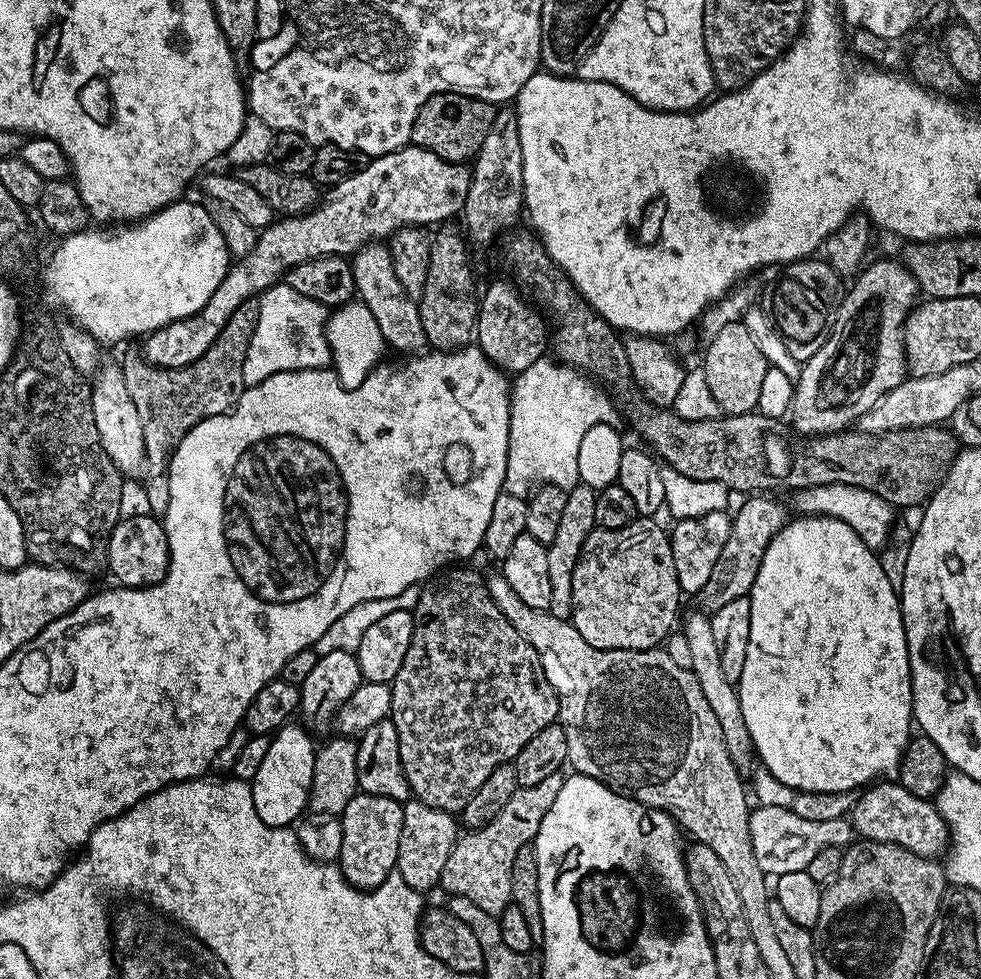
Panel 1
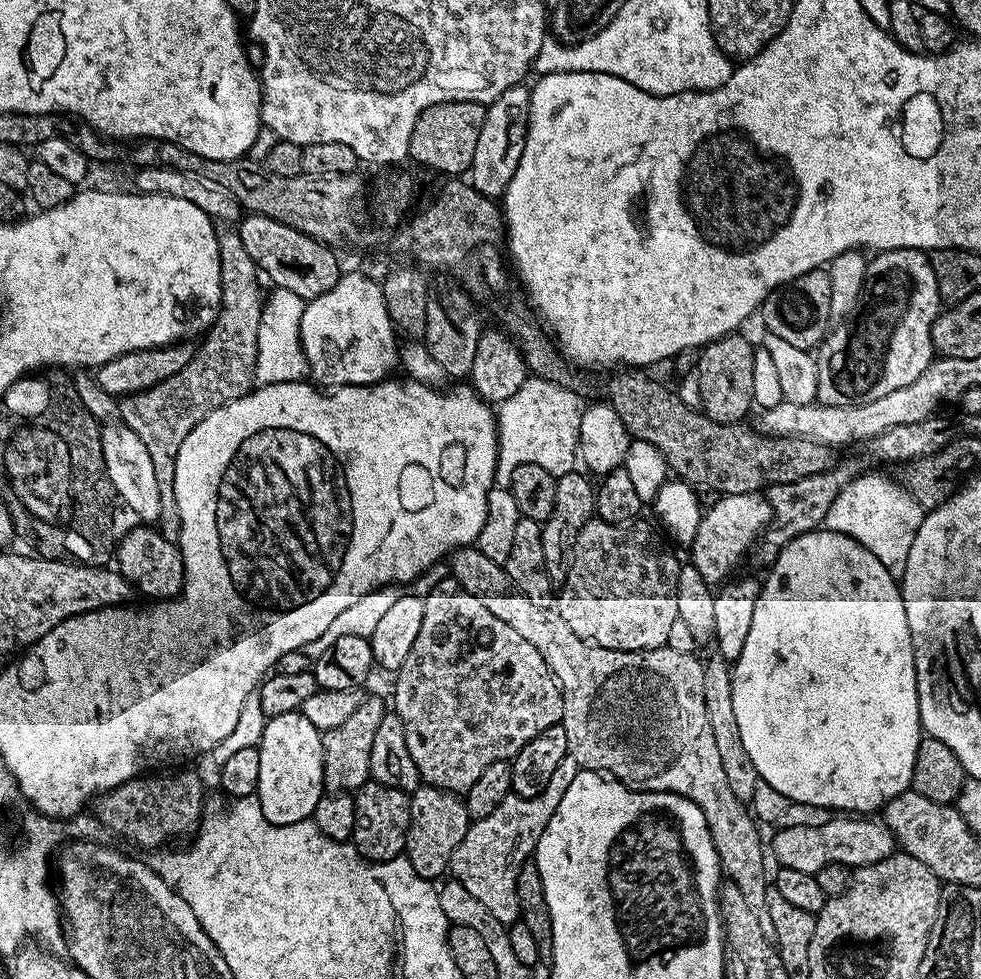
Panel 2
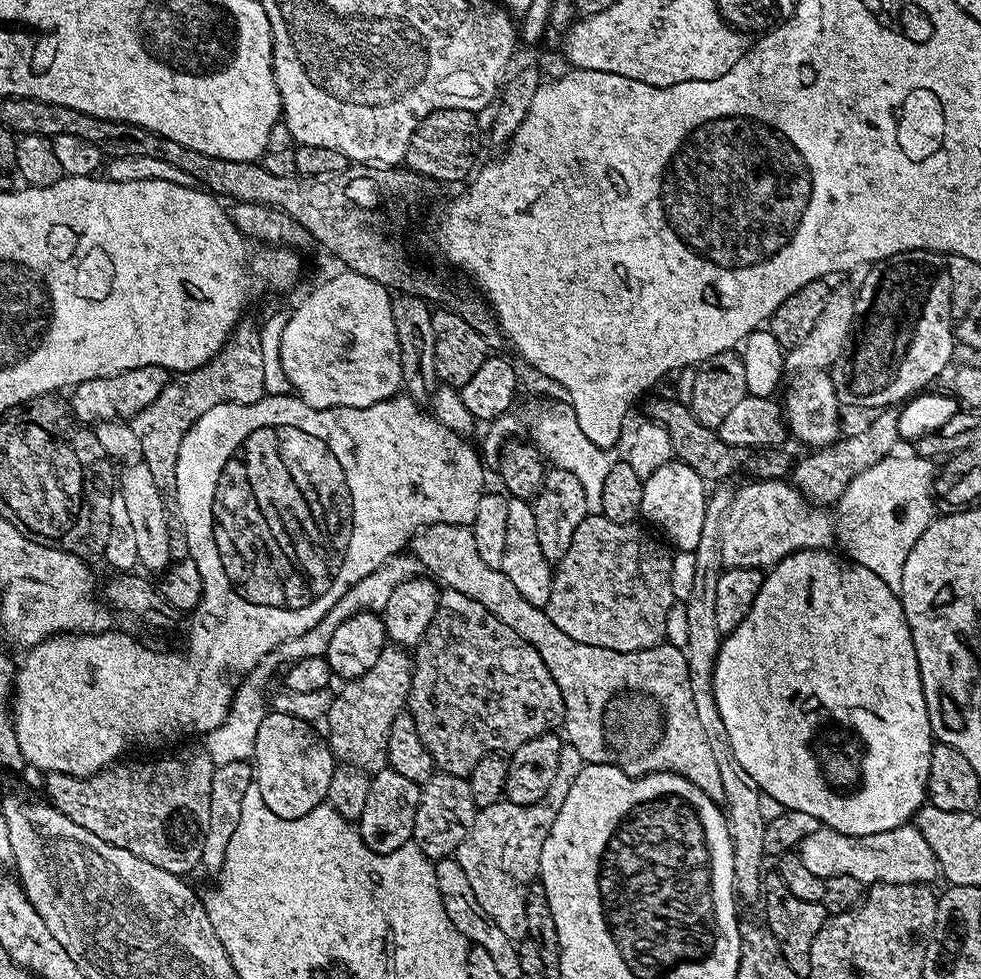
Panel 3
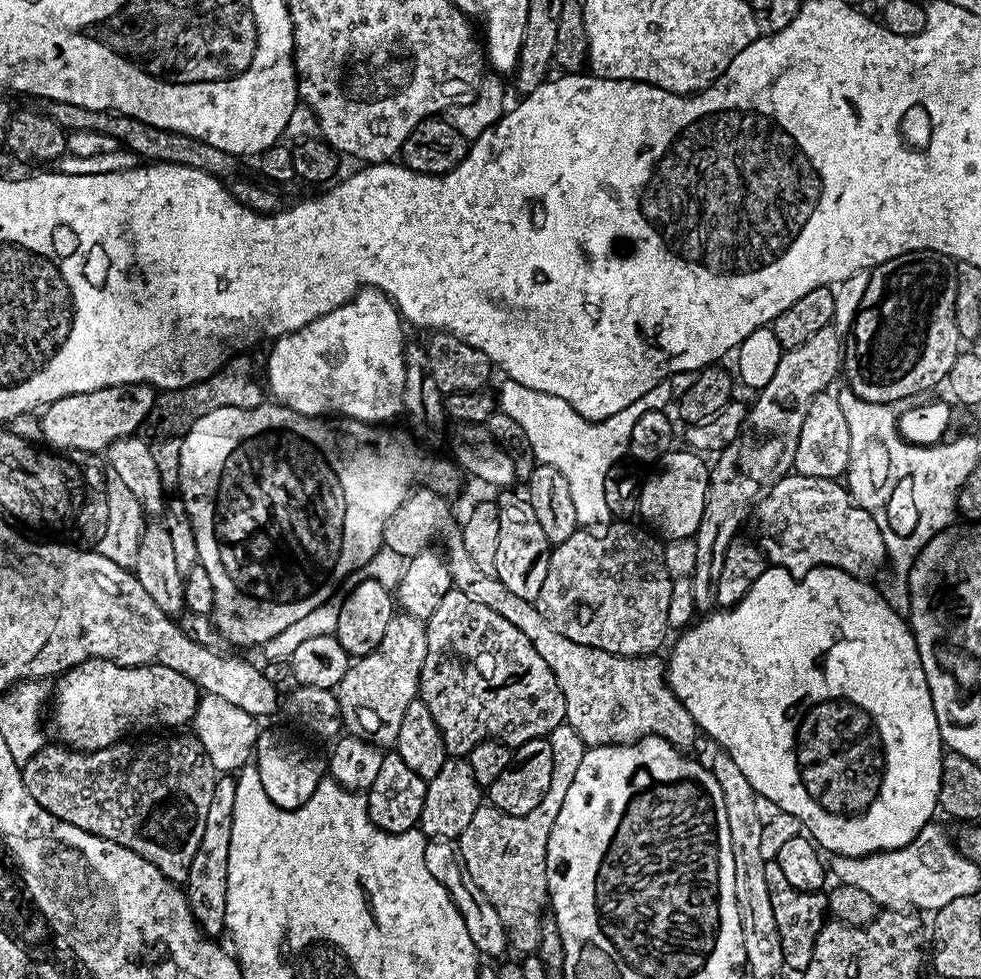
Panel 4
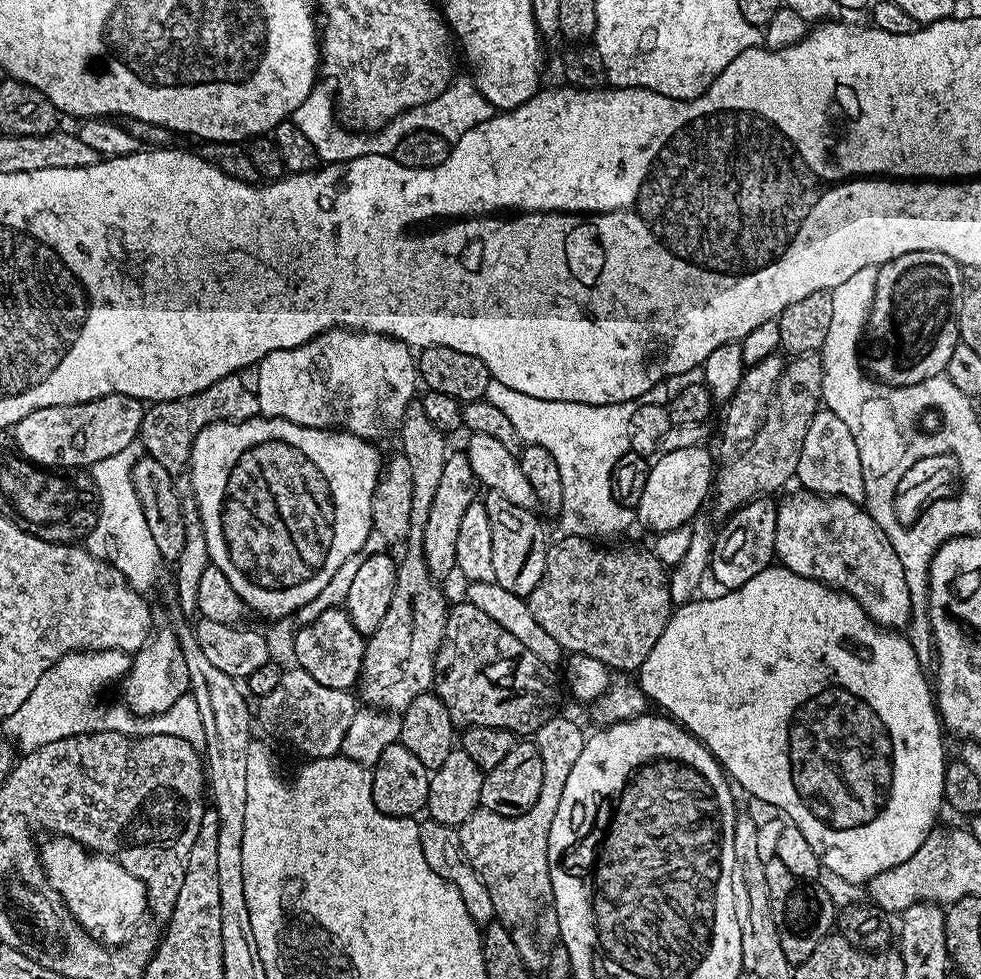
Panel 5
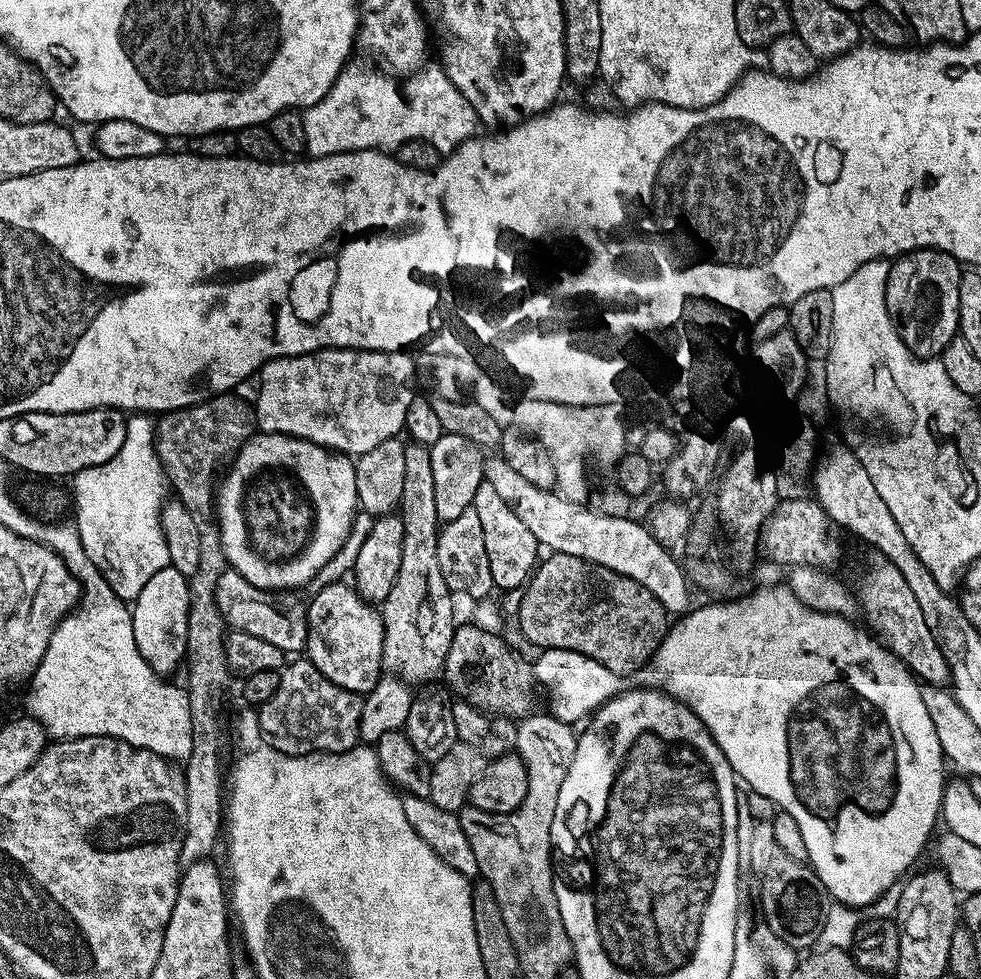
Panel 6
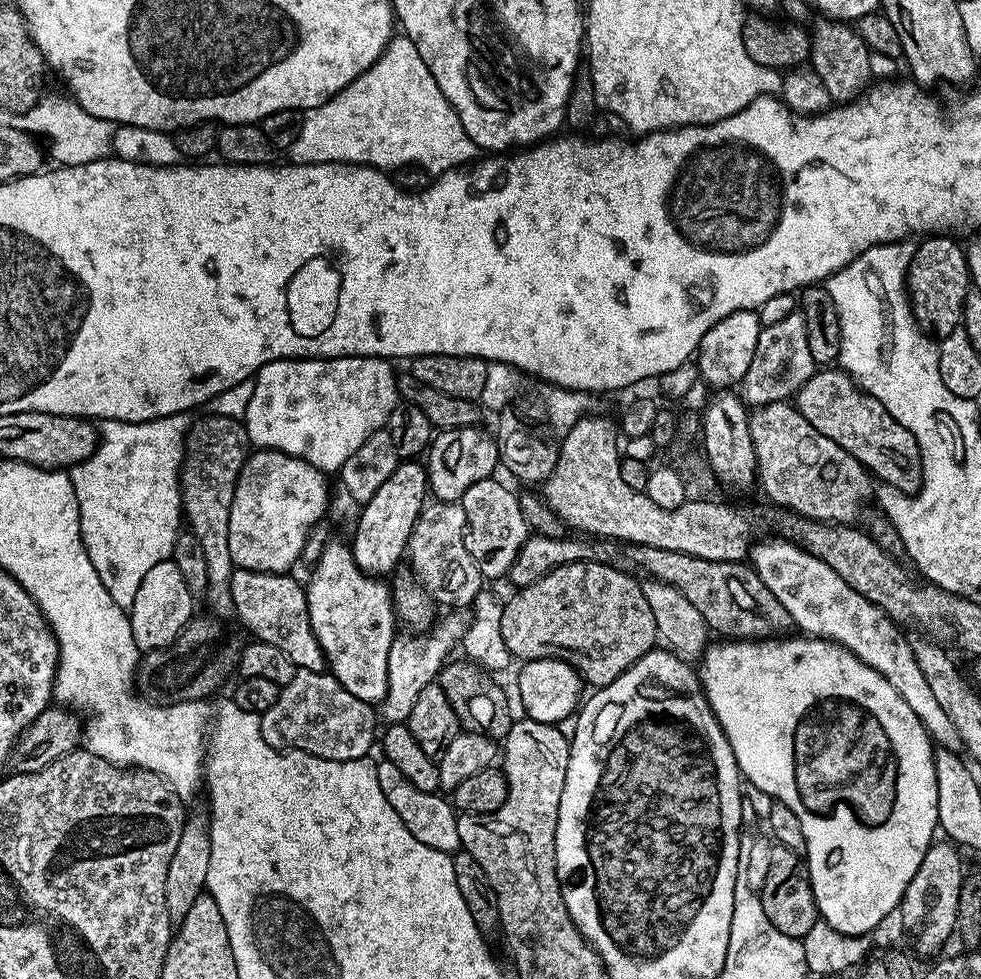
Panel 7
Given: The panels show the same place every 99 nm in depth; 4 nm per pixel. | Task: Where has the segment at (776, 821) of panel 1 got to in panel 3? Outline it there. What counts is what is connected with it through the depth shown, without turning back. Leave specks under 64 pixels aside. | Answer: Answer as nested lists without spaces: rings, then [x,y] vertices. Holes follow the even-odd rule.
[[[909,822],[894,830],[882,830],[882,834],[862,834],[851,836],[835,832],[832,828],[821,826],[798,845],[798,855],[813,874],[828,880],[831,876],[847,874],[858,878],[865,886],[873,884],[927,884],[940,872],[940,863],[934,858],[926,838]]]

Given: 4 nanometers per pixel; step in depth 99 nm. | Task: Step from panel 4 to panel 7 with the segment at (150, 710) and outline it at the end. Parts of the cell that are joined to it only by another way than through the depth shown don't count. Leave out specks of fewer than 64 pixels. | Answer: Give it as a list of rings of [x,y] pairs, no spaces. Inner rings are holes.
[[[172,558],[158,562],[158,566],[153,566],[146,573],[146,578],[142,578],[142,586],[138,586],[134,606],[130,609],[134,642],[141,653],[169,648],[187,628],[188,621],[193,619],[192,603],[194,603],[194,597],[186,588],[182,572]]]

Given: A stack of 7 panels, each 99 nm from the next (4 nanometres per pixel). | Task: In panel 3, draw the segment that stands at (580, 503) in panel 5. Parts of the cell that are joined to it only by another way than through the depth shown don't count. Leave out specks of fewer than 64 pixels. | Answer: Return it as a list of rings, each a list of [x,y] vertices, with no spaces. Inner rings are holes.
[[[536,400],[529,406],[528,428],[532,431],[531,443],[540,449],[541,456],[551,467],[570,470],[570,474],[574,474],[574,478],[582,482],[589,513],[599,514],[602,510],[602,485],[606,483],[606,474],[610,474],[610,466],[614,462],[613,453],[607,448],[594,446],[594,442],[590,442],[586,434],[582,434],[582,426],[578,426],[578,418],[571,404],[560,400]]]

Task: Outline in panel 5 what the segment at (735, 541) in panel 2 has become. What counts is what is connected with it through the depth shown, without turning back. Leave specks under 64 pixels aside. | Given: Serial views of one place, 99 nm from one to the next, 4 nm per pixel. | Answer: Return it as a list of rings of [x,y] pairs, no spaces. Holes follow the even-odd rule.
[[[796,490],[793,496],[779,501],[776,510],[776,555],[775,559],[794,574],[807,580],[819,580],[830,588],[838,588],[853,596],[877,624],[893,630],[907,629],[912,618],[912,595],[906,586],[906,570],[890,546],[890,538],[874,522],[867,507],[841,496],[818,496],[807,490]]]

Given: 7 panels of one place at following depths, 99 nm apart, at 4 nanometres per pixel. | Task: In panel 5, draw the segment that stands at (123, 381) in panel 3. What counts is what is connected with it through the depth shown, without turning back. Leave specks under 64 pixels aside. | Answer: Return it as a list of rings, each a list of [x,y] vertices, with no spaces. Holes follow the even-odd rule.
[[[112,392],[81,404],[34,410],[15,424],[10,435],[16,439],[15,451],[37,466],[48,470],[84,470],[137,443],[145,411],[145,401]]]

